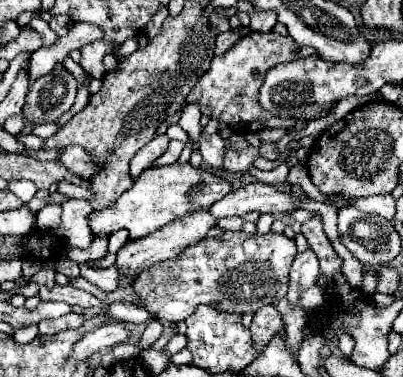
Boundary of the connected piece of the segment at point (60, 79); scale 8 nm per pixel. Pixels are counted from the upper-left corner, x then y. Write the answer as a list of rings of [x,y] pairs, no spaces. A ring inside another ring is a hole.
[[[61,65],[55,67],[59,73],[49,73],[31,83],[29,95],[25,97],[23,113],[27,117],[25,133],[39,123],[53,123],[59,115],[71,109],[77,95],[77,81],[75,77]]]

